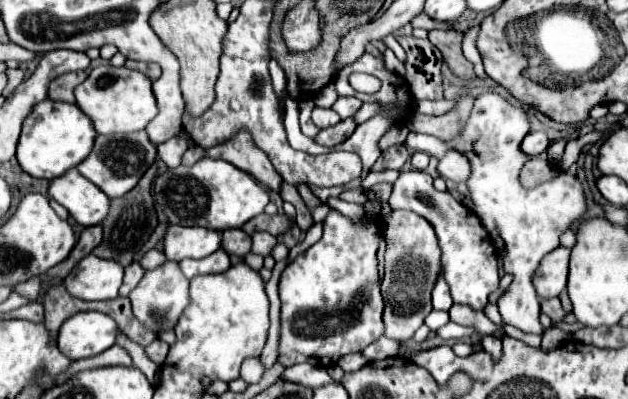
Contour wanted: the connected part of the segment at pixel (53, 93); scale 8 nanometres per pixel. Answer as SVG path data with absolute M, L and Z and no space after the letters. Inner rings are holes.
M68 72L58 76L58 80L54 84L50 84L48 90L48 98L50 100L60 100L60 102L76 102L74 98L74 88L86 80L86 72Z

